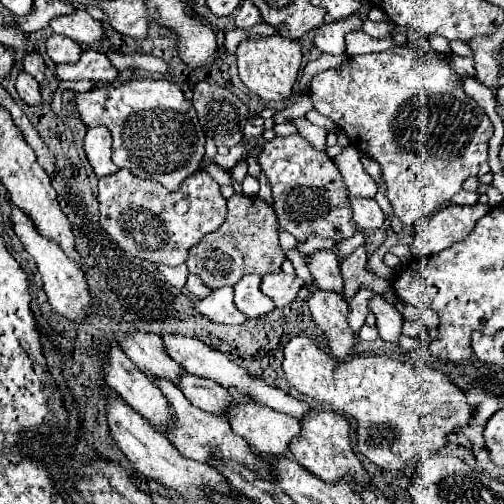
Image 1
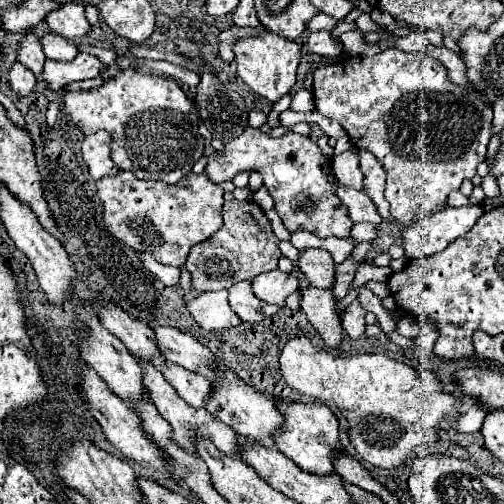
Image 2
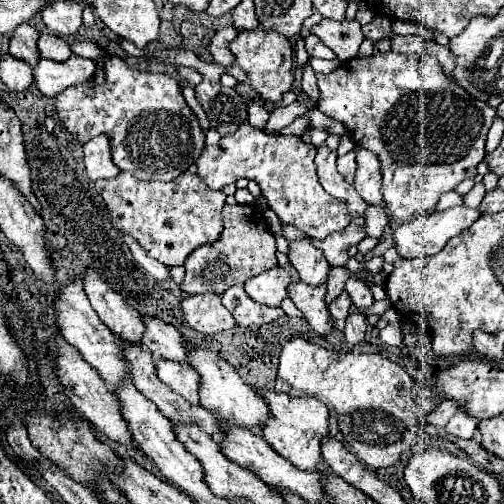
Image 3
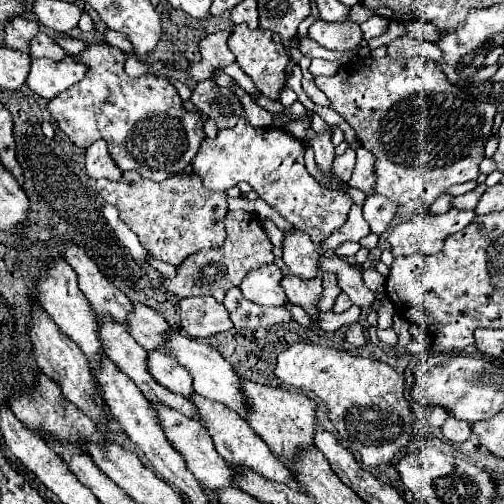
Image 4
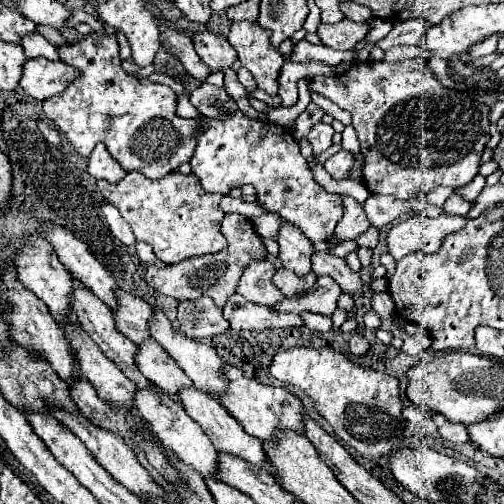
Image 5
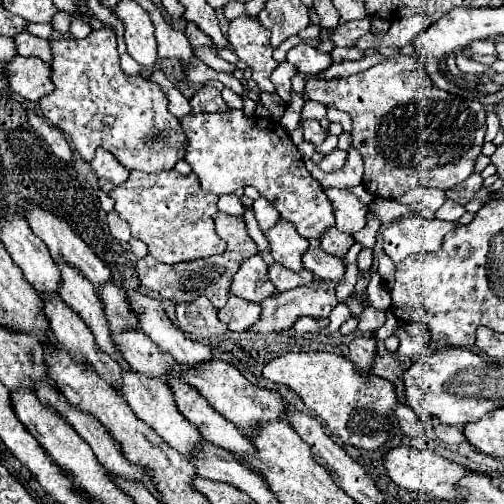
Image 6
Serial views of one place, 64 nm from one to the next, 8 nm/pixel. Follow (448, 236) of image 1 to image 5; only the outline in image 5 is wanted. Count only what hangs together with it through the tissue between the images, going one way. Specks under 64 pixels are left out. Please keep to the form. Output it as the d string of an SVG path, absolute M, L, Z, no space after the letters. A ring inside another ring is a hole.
M422 214L410 216L398 224L394 224L388 232L388 252L400 260L412 252L436 252L442 240L450 232L458 232L466 226L466 216L438 216L428 218Z

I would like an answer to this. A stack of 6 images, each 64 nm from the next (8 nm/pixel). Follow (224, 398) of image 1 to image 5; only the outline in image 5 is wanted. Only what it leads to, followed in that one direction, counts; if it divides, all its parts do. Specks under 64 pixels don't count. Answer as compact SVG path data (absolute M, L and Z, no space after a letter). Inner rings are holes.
M146 340L144 344L138 344L136 366L152 384L160 386L166 392L176 394L180 388L190 386L190 380L184 374L184 370L154 340Z

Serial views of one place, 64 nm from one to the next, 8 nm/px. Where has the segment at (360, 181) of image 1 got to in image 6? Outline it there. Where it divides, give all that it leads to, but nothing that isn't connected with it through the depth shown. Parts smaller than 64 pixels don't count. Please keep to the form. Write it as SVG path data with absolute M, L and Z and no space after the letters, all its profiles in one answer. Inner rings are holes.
M336 148L334 152L326 154L326 156L318 162L318 168L320 168L322 172L334 172L334 170L340 170L340 168L344 166L344 162L346 162L346 152Z

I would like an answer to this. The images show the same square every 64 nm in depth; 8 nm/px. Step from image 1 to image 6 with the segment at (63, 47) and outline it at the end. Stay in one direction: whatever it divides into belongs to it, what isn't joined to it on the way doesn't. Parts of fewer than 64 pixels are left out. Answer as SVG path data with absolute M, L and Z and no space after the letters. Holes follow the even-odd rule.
M20 32L12 40L14 40L16 52L20 56L36 56L36 58L44 60L46 64L52 64L52 52L50 52L48 40L38 38L38 36L32 36L28 32Z

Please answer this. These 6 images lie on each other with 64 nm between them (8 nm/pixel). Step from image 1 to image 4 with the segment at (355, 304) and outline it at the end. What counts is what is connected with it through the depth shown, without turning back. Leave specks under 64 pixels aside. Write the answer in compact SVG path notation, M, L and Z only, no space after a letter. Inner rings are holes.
M356 322L356 324L350 324L348 330L346 330L346 340L354 346L354 348L362 348L366 344L366 338L364 338L364 332L362 332L362 326Z

